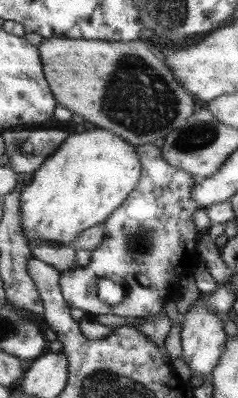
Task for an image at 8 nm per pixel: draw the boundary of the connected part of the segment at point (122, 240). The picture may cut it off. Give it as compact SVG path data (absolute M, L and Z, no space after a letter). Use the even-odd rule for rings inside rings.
M154 142L137 146L137 152L142 164L142 175L137 188L130 193L121 208L114 211L105 221L107 234L104 244L91 252L90 262L86 266L78 267L77 271L62 273L61 288L66 303L71 308L82 310L86 316L93 318L106 313L122 317L146 318L164 311L164 305L178 294L182 277L195 274L200 263L198 255L198 229L194 226L192 215L200 208L198 201L192 197L192 192L198 179L195 175L170 165L160 147ZM110 279L124 286L125 300L120 305L108 305L98 295L98 282Z

